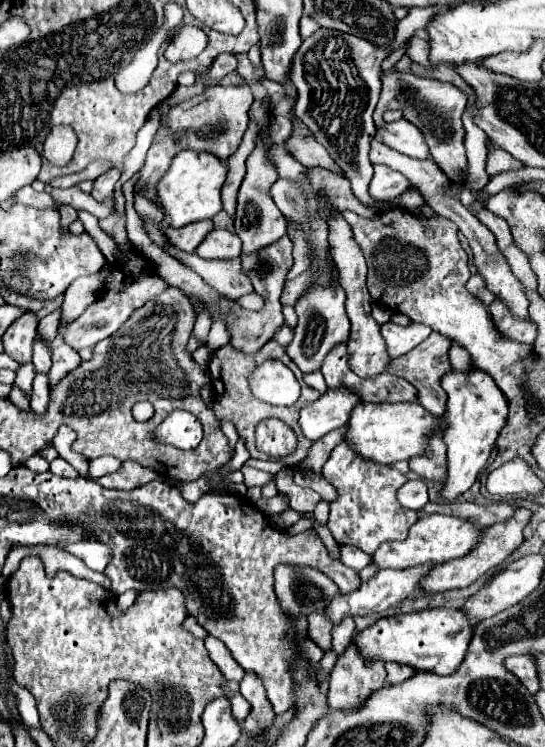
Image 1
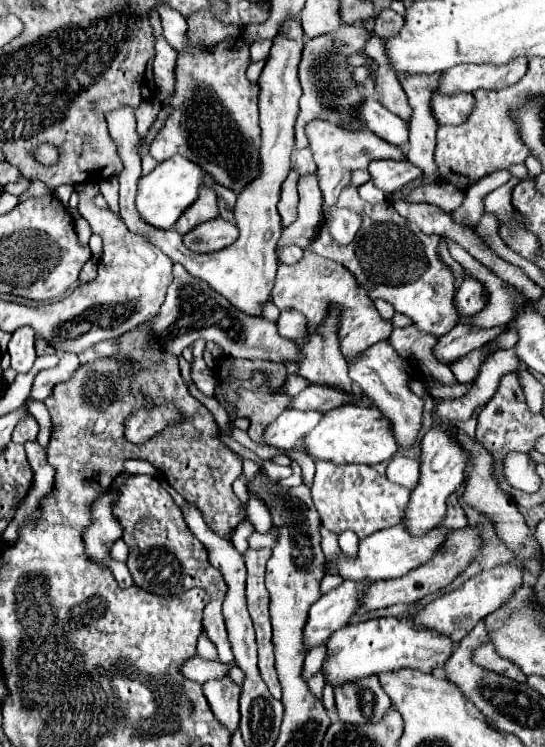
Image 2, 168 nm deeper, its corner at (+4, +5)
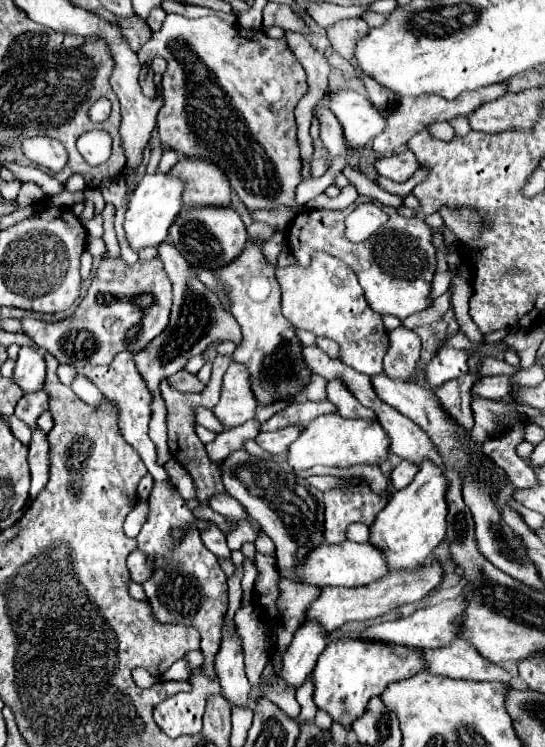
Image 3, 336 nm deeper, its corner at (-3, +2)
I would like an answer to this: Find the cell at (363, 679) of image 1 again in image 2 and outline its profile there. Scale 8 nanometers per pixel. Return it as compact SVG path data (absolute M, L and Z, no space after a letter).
M376 675L336 685L334 695L338 717L348 723L378 721L390 707L390 697L384 693Z

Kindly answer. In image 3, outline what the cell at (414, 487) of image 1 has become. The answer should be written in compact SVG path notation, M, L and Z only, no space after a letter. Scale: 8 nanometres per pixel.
M405 460L391 472L391 482L393 482L393 486L395 486L395 490L401 490L401 488L405 488L405 486L409 486L411 484L411 480L415 478L415 474L417 474L417 466L411 466L411 464L405 464Z

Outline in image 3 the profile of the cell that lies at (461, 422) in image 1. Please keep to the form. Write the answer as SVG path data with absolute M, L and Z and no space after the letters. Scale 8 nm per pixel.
M423 462L419 466L419 472L415 480L395 494L389 496L389 506L385 506L373 526L369 528L369 544L379 548L383 552L383 558L387 560L389 570L403 570L403 568L419 568L427 562L433 548L445 538L445 516L447 516L447 504L445 504L445 492L447 492L447 478L441 476L439 468L435 468L429 462Z

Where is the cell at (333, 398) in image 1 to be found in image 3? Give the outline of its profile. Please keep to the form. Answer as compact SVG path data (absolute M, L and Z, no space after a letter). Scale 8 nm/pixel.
M287 426L287 428L275 430L275 432L261 432L255 438L255 442L271 456L279 456L279 454L287 452L287 448L295 440L295 436L299 436L301 430L303 430L303 426Z

